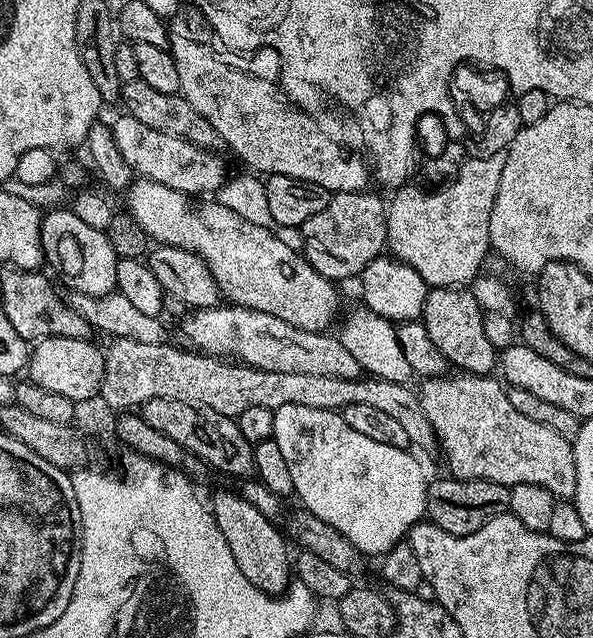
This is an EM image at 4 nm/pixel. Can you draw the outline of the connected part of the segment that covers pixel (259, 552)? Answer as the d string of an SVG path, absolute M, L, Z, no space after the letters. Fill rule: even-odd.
M239 492L216 493L210 500L210 508L218 523L218 531L226 538L230 547L230 555L234 555L234 563L238 563L238 571L254 583L262 592L269 595L280 595L290 584L290 553L285 534L275 529L273 518L262 515L254 503L246 503ZM285 541L285 542L284 542Z

